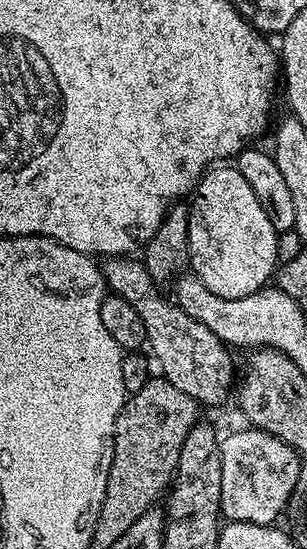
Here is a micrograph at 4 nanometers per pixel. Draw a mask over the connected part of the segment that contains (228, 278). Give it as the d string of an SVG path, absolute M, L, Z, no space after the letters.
M220 163L200 178L190 197L190 251L188 263L194 276L215 295L242 299L254 295L273 280L278 269L276 228L258 203L258 195L235 164Z

